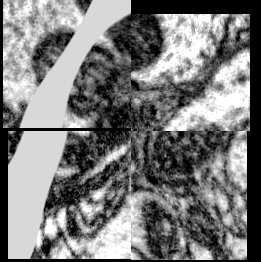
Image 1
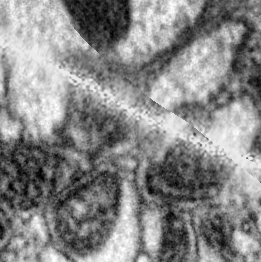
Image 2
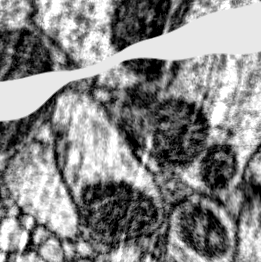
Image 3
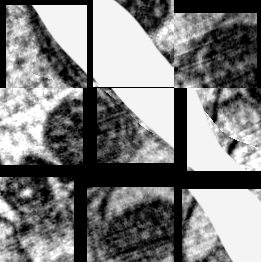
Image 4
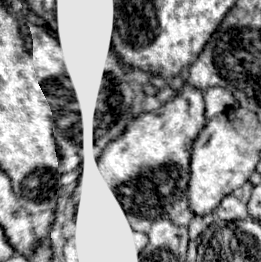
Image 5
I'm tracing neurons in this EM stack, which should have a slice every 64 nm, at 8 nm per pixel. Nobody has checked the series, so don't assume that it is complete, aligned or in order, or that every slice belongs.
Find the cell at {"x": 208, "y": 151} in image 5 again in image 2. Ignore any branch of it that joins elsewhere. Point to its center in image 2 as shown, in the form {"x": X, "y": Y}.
{"x": 232, "y": 131}

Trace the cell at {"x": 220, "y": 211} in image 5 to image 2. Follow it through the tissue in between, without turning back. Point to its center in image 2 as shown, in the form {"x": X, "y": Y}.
{"x": 245, "y": 243}

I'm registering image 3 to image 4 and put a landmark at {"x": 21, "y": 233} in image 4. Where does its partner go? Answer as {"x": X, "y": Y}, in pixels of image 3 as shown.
{"x": 228, "y": 239}

